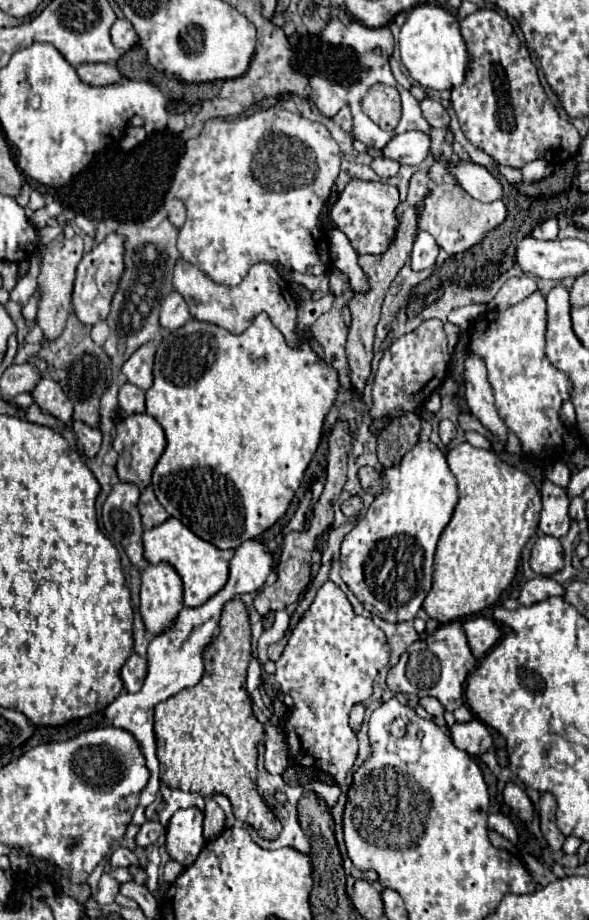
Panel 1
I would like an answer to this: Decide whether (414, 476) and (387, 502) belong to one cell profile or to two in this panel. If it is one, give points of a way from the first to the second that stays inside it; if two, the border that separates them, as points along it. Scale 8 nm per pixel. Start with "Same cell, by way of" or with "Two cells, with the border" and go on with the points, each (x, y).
Same cell, by way of (395, 510)

